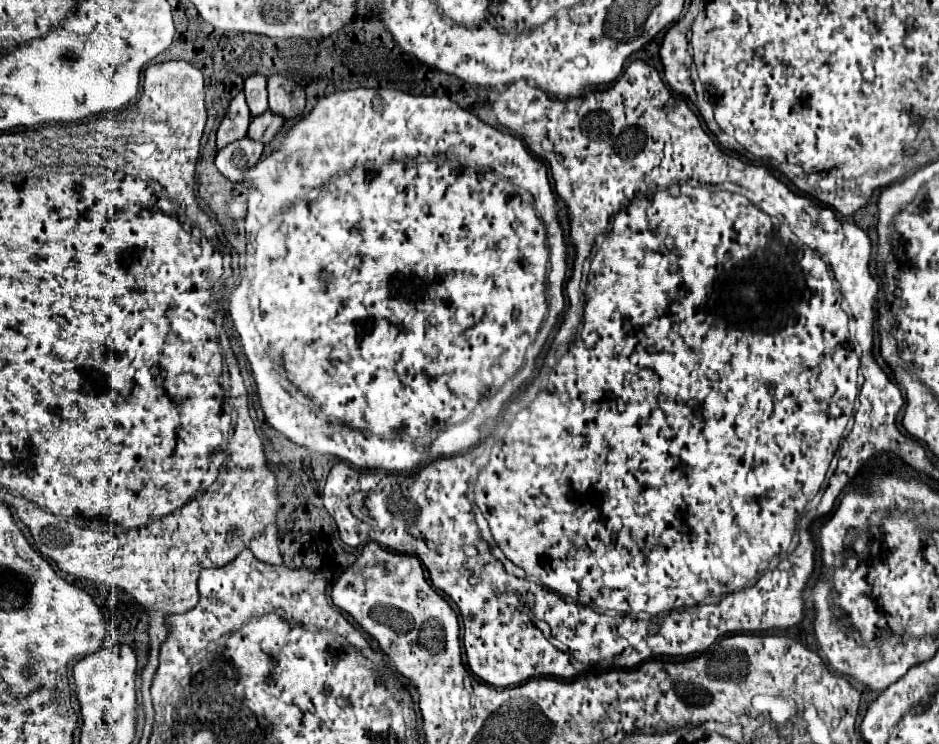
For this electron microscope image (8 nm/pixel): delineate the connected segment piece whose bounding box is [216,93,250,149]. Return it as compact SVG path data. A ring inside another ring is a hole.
M238 93L232 99L232 103L228 107L228 113L222 119L222 125L216 133L218 135L218 149L224 149L232 141L244 139L246 131L248 131L248 125L250 125L250 111L248 111L244 93Z

